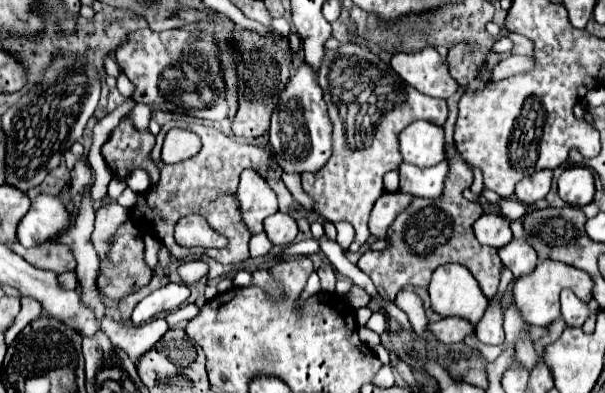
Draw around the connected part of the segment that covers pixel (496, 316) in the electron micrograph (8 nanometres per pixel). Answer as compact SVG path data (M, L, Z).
M503 265L497 293L492 299L492 304L487 308L482 319L476 325L476 336L481 343L499 345L499 343L504 342L505 333L500 300L505 292L505 287L509 285L509 281L512 281L513 278L513 273Z

